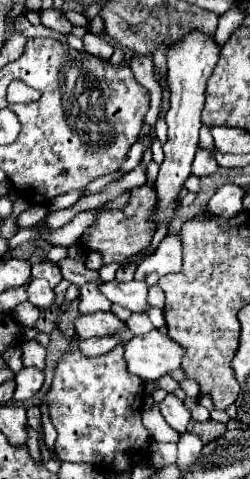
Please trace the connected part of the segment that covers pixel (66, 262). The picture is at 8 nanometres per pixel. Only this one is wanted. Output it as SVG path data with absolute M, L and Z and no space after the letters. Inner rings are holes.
M65 257L65 259L63 259L63 261L59 261L57 265L61 267L61 275L63 275L63 279L71 281L71 283L73 283L73 285L77 285L77 287L81 287L81 285L83 285L83 283L87 283L87 281L101 283L101 281L99 281L99 273L97 273L97 271L87 269L87 267L83 265L83 261L79 261L79 259Z

